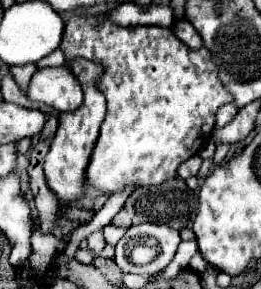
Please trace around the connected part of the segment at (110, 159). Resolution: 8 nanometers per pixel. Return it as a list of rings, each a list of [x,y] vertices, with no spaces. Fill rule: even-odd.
[[[73,16],[65,24],[65,34],[61,50],[67,60],[89,58],[105,66],[105,76],[101,80],[101,92],[107,98],[107,116],[101,124],[99,138],[93,146],[89,166],[85,170],[85,184],[93,186],[105,196],[113,196],[127,186],[151,186],[163,184],[177,178],[177,168],[181,162],[195,156],[211,138],[215,128],[215,114],[219,106],[231,102],[231,96],[217,80],[217,66],[211,60],[207,48],[189,50],[171,28],[159,26],[137,26],[121,28],[113,26],[99,16]]]

